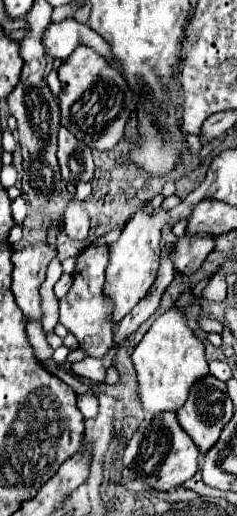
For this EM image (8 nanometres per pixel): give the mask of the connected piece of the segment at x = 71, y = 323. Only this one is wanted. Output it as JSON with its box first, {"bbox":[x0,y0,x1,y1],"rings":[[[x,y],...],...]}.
{"bbox":[59,245,113,357],"rings":[[[107,245],[85,247],[77,257],[77,267],[73,271],[73,287],[63,299],[59,299],[59,323],[63,323],[67,331],[77,337],[79,345],[85,347],[91,357],[105,357],[113,347],[113,327],[111,327],[113,307],[111,299],[103,293],[107,261],[109,261]]]}

